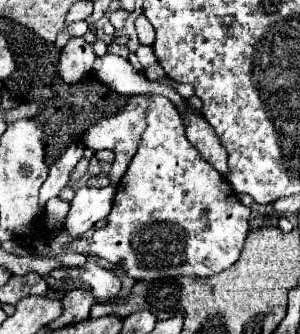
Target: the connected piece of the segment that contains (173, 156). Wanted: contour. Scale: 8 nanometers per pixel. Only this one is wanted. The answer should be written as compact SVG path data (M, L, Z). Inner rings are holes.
M153 97L153 105L147 113L147 129L141 145L127 167L127 173L117 185L115 205L107 217L107 227L97 229L91 241L75 241L69 249L95 255L119 265L129 277L153 281L159 277L197 275L209 277L231 267L243 249L249 231L249 207L245 207L229 181L217 173L187 141L185 127L177 107L167 97Z

